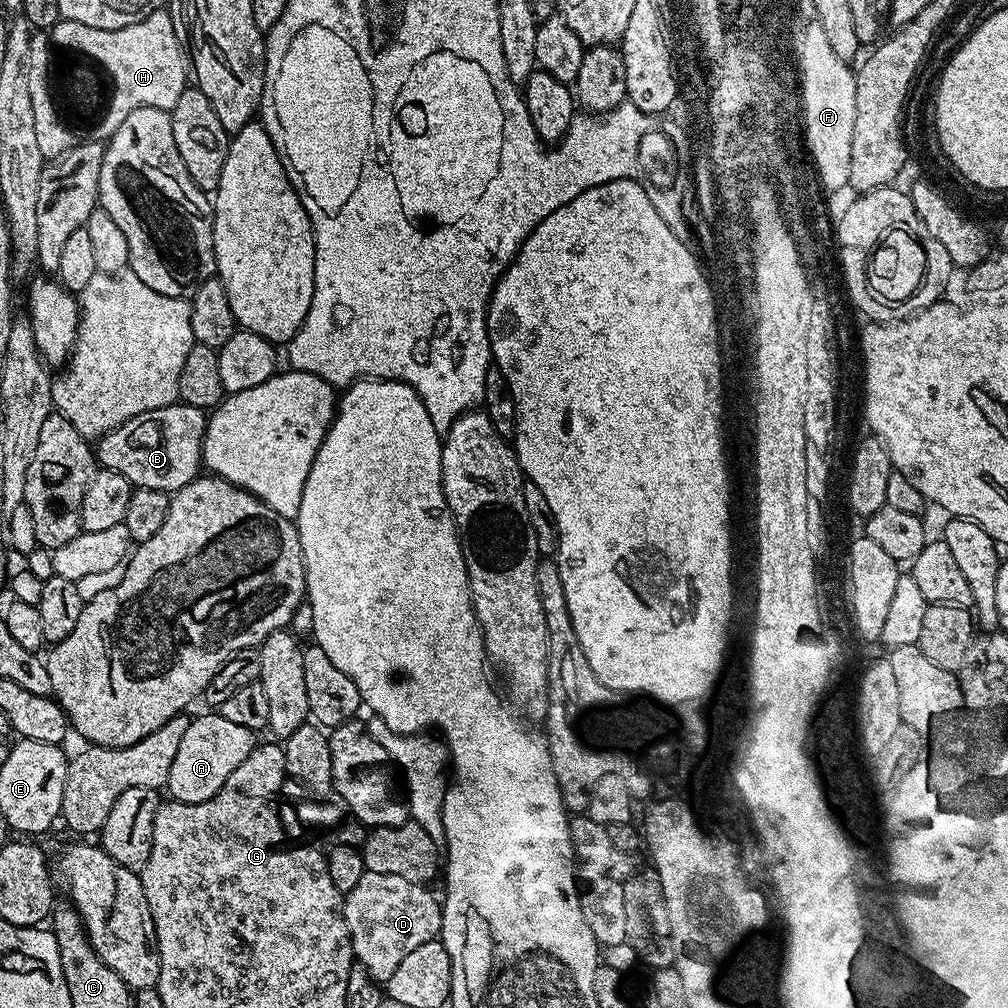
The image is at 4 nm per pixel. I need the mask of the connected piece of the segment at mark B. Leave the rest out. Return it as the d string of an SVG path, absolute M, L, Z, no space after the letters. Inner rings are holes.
M177 402L170 406L162 406L158 410L146 410L146 414L138 414L130 418L130 422L110 430L100 437L95 445L94 455L101 469L122 474L133 486L162 490L171 494L201 475L204 458L204 431L207 429L208 416L205 409Z

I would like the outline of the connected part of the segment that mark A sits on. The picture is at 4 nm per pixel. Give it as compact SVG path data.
M219 714L196 716L186 729L178 754L170 766L170 778L166 785L167 795L178 802L197 804L206 802L226 786L226 778L246 762L253 748L258 743L257 737L246 726L222 718Z

